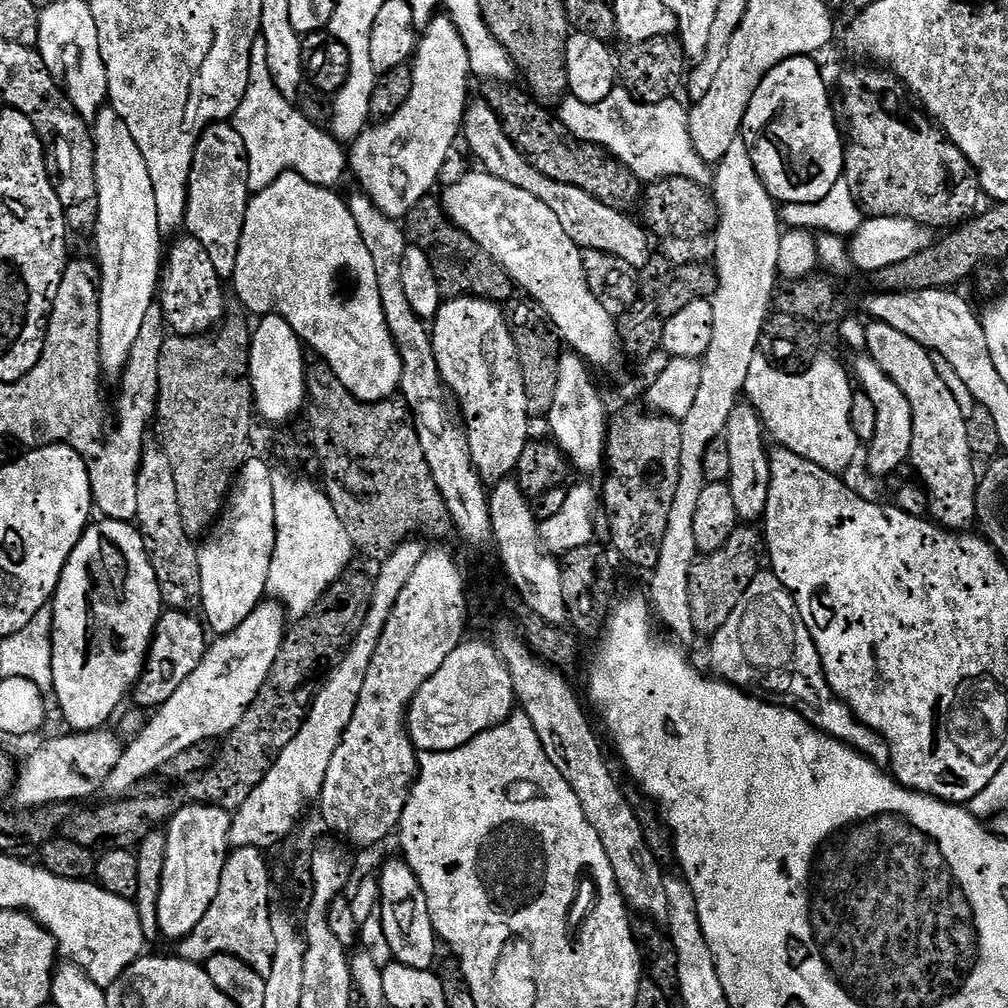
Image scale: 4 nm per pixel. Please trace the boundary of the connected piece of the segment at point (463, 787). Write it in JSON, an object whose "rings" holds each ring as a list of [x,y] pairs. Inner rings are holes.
{"rings":[[[522,710],[513,711],[503,724],[487,728],[485,732],[478,734],[478,738],[466,742],[466,746],[458,750],[425,752],[419,757],[418,775],[402,810],[399,836],[400,848],[404,851],[401,852],[402,858],[420,880],[437,937],[452,947],[451,955],[458,961],[458,967],[473,996],[480,992],[480,988],[476,988],[476,980],[485,980],[488,984],[494,982],[495,968],[503,948],[512,940],[545,936],[549,931],[552,936],[560,936],[560,928],[564,928],[564,912],[571,912],[583,872],[596,872],[608,862],[606,850],[602,850],[602,842],[598,842],[598,834],[594,834],[594,826],[590,826],[590,822],[586,822],[586,814],[582,814],[582,802],[578,802],[578,794],[570,790],[570,782],[566,782],[566,778],[558,774],[554,762],[546,758],[546,750],[542,750],[542,742],[538,742],[538,730],[534,730],[534,722],[530,722],[530,718]]]}

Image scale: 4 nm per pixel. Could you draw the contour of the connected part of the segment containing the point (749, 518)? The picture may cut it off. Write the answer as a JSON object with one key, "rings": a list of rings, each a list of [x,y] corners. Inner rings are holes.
{"rings":[[[746,402],[737,404],[724,428],[730,454],[730,474],[726,483],[734,498],[736,515],[744,522],[763,521],[766,502],[770,496],[770,452],[769,449],[764,449],[765,432],[759,414]]]}

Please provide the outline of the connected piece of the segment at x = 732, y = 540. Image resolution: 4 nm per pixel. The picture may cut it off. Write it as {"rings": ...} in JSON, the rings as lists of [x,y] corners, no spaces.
{"rings":[[[738,526],[718,550],[701,555],[690,570],[691,618],[699,635],[712,636],[724,625],[753,578],[766,564],[766,545],[756,526]]]}

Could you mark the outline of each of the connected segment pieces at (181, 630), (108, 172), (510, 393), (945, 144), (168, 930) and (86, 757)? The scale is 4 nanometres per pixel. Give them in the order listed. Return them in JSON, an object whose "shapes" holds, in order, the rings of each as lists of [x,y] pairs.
{"shapes":[[[[161,611],[156,634],[148,648],[144,672],[136,681],[134,689],[134,700],[136,696],[137,702],[141,704],[137,705],[141,709],[155,710],[170,702],[170,697],[177,692],[178,686],[182,686],[182,682],[186,682],[186,678],[190,678],[190,674],[198,670],[198,662],[202,662],[210,643],[209,637],[204,637],[204,632],[206,633],[206,624],[199,615],[190,612]]],[[[110,106],[96,113],[91,125],[92,141],[96,147],[96,256],[98,287],[100,290],[100,366],[113,378],[124,371],[134,342],[138,342],[138,330],[146,322],[146,310],[157,299],[162,275],[162,229],[158,222],[158,202],[154,198],[154,186],[150,182],[150,170],[146,170],[146,158],[138,150],[138,142],[130,138],[126,122]]],[[[476,296],[448,298],[431,321],[430,331],[434,358],[445,388],[458,405],[477,475],[484,482],[511,477],[530,439],[530,413],[520,354],[508,328],[505,309],[495,300],[479,300]]],[[[876,66],[868,67],[872,68],[848,68],[840,76],[840,100],[848,119],[842,179],[849,184],[856,203],[869,217],[897,216],[927,224],[933,230],[947,229],[969,219],[977,211],[976,203],[982,200],[982,189],[966,154],[954,146],[927,112],[917,107],[897,76]]],[[[185,804],[166,825],[168,845],[164,855],[164,869],[160,879],[160,897],[156,913],[158,914],[159,935],[168,940],[179,942],[195,930],[210,904],[218,894],[218,886],[222,882],[222,870],[230,855],[228,835],[232,829],[232,818],[225,808],[215,808],[213,804]]],[[[108,730],[68,735],[72,736],[56,736],[53,740],[46,741],[25,764],[22,764],[14,789],[17,809],[45,808],[47,804],[77,802],[76,800],[84,800],[103,789],[114,766],[118,766],[122,753],[121,737],[111,736]]]]}

